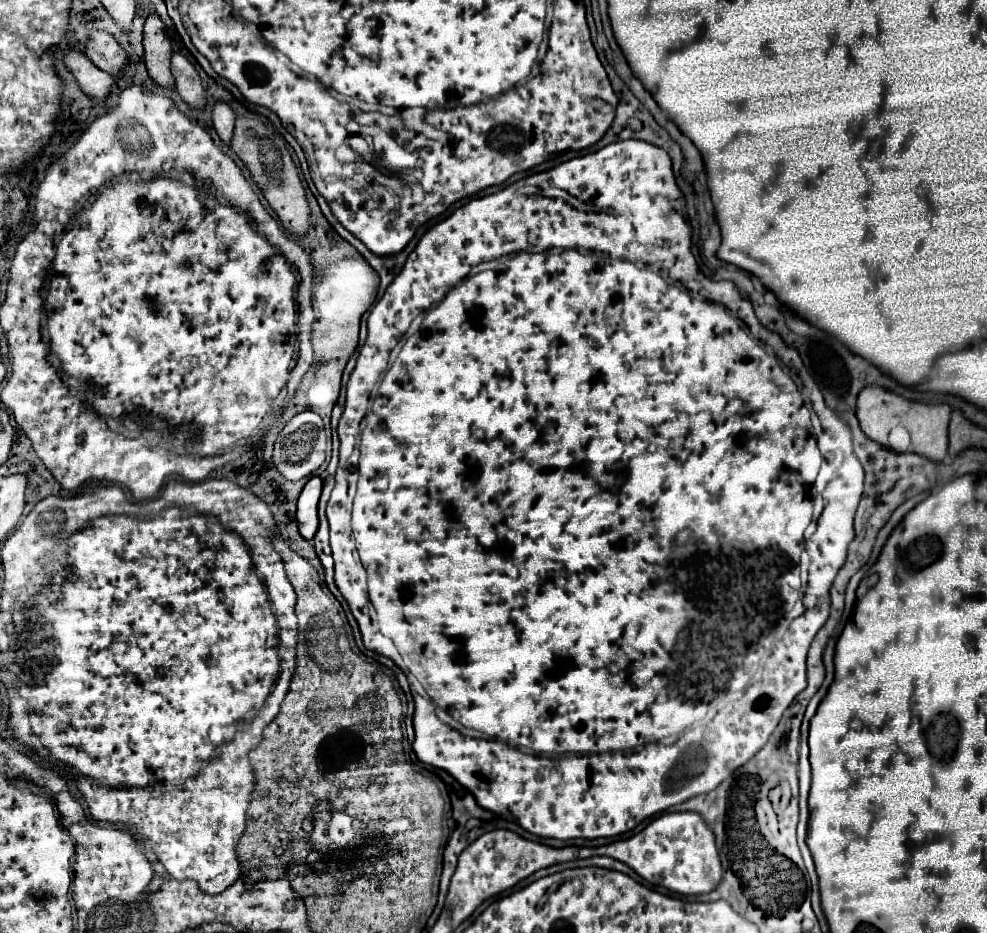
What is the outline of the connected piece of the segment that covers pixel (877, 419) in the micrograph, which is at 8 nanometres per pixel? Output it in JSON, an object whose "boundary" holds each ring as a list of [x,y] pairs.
{"boundary":[[[866,387],[858,395],[856,417],[860,421],[862,431],[868,439],[880,443],[882,447],[888,445],[888,433],[896,425],[904,425],[912,435],[912,447],[916,455],[928,457],[930,461],[942,461],[948,453],[948,421],[950,421],[950,407],[948,405],[924,405],[906,401],[904,397],[890,393],[882,387]]]}

